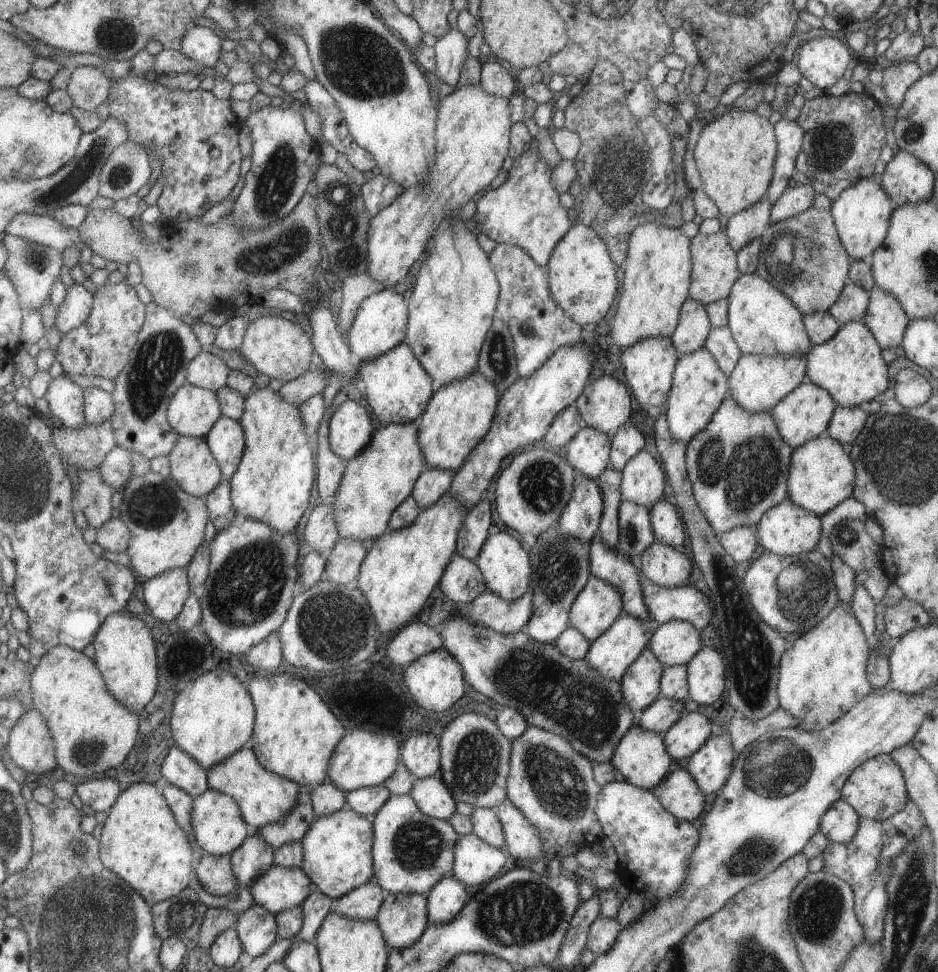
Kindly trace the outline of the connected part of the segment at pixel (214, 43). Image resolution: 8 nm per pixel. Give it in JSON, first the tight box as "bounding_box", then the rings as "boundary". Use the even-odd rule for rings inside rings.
{"bounding_box":[180,25,222,67],"boundary":[[[193,25],[181,38],[180,52],[203,67],[214,67],[219,61],[222,38],[209,28]]]}

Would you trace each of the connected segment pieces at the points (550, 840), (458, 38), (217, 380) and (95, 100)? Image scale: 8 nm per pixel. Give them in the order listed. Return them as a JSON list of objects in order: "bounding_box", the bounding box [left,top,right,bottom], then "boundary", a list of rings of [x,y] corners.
[{"bounding_box":[506,725,604,859],"boundary":[[[532,725],[511,741],[506,799],[539,832],[546,859],[555,857],[567,842],[577,850],[601,845],[604,836],[595,817],[600,787],[593,780],[592,766],[563,738]]]},{"bounding_box":[432,28,469,88],"boundary":[[[448,28],[447,32],[437,38],[432,46],[435,56],[435,76],[443,80],[447,86],[455,88],[459,79],[463,60],[467,58],[469,38],[456,28]]]},{"bounding_box":[185,350,229,392],"boundary":[[[202,350],[187,364],[185,383],[217,392],[219,388],[226,386],[229,372],[227,364],[221,358],[213,356],[207,350]]]},{"bounding_box":[66,66,110,111],"boundary":[[[77,66],[70,69],[71,78],[66,92],[73,102],[72,106],[83,111],[95,111],[109,94],[110,80],[105,78],[101,68]]]}]

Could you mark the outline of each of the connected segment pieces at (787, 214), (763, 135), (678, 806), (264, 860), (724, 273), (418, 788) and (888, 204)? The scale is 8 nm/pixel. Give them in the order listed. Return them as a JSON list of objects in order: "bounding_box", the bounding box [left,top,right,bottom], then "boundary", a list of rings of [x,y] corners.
[{"bounding_box":[769,182,818,224],"boundary":[[[813,182],[796,184],[793,188],[787,188],[777,202],[772,204],[769,214],[769,224],[797,216],[810,208],[818,187]]]},{"bounding_box":[693,108,775,218],"boundary":[[[735,108],[715,118],[707,126],[703,124],[699,140],[693,148],[701,188],[718,212],[728,218],[766,197],[773,176],[775,156],[775,136],[768,120],[755,112]]]},{"bounding_box":[649,770,707,823],"boundary":[[[687,770],[668,773],[649,791],[669,814],[679,820],[697,823],[707,808],[704,795]]]},{"bounding_box":[230,836,273,886],"boundary":[[[247,836],[230,855],[230,864],[237,886],[251,886],[273,864],[273,848],[259,836]]]},{"bounding_box":[688,231,739,306],"boundary":[[[717,231],[715,234],[695,234],[689,240],[692,268],[690,272],[690,284],[688,297],[703,306],[711,304],[717,300],[727,299],[731,286],[739,278],[735,252],[731,250],[725,232]]]},{"bounding_box":[408,774,457,821],"boundary":[[[438,774],[416,779],[408,796],[422,814],[431,818],[448,821],[456,811],[457,804]]]},{"bounding_box":[829,177,896,261],"boundary":[[[877,177],[857,179],[832,200],[829,212],[839,241],[851,260],[868,261],[871,258],[873,252],[885,239],[889,218],[895,208],[896,204],[883,192]]]}]

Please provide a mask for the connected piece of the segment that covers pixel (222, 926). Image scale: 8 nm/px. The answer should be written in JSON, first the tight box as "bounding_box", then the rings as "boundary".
{"bounding_box":[195,908,237,950],"boundary":[[[206,908],[199,928],[198,937],[195,941],[201,948],[208,950],[221,932],[235,926],[236,918],[237,915],[229,910]]]}

